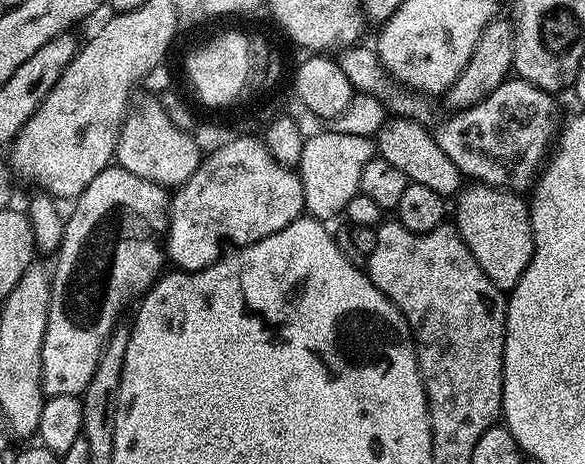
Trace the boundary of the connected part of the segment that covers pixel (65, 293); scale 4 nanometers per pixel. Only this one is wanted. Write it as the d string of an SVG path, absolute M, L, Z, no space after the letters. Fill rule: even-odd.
M117 166L96 174L73 201L74 209L65 217L66 229L56 253L58 265L52 268L50 309L40 354L42 391L46 396L81 396L85 392L88 382L92 382L92 374L96 374L100 354L112 330L123 319L122 311L145 296L155 280L163 275L168 264L164 241L170 223L170 201L162 185L148 182L148 178L136 178L136 174Z

